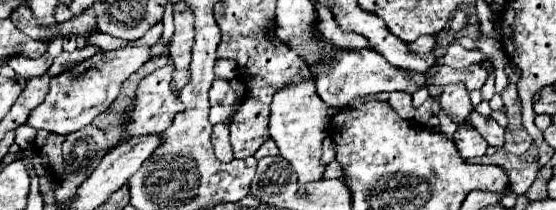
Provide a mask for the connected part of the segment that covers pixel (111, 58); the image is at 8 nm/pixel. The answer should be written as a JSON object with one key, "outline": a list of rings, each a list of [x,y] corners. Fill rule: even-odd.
{"outline":[[[125,46],[125,48],[117,48],[113,52],[97,52],[95,56],[81,62],[79,66],[75,66],[59,76],[53,76],[45,100],[27,118],[29,126],[33,126],[37,130],[55,132],[55,134],[71,134],[71,132],[81,130],[83,126],[91,124],[91,120],[97,114],[101,114],[109,108],[109,104],[117,98],[121,84],[133,72],[137,72],[149,58],[151,56],[149,56],[147,46],[141,46],[141,48]]]}

